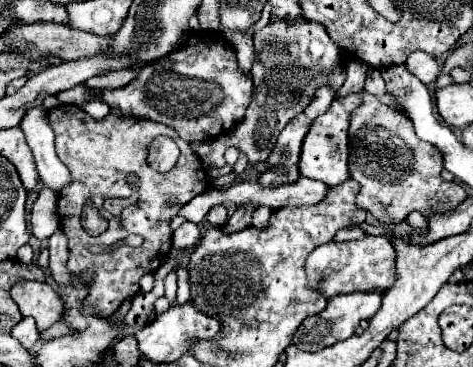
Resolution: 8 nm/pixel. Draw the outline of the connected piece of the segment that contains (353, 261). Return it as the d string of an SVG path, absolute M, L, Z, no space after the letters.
M365 235L357 241L331 241L325 245L319 245L309 257L307 257L307 275L311 279L311 287L317 287L323 291L327 299L341 295L341 293L353 293L353 291L369 291L369 289L389 289L395 283L395 249L391 241L383 235L373 237Z

